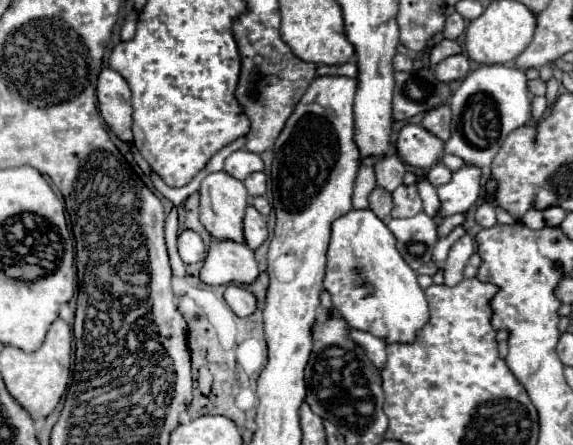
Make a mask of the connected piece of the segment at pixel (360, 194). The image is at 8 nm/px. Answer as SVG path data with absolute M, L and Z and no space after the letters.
M367 156L363 166L359 168L359 174L357 174L357 182L355 182L355 190L353 190L353 206L357 210L363 210L369 206L367 196L377 186L375 174L373 174L373 160L375 160L373 156Z

